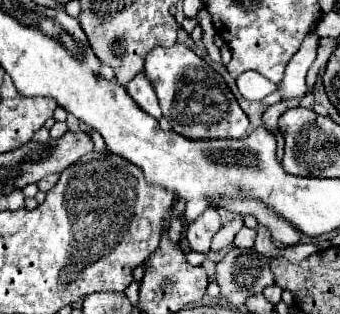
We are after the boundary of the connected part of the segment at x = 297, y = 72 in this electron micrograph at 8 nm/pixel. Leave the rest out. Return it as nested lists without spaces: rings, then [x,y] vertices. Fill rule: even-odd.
[[[311,32],[303,40],[301,48],[297,50],[297,54],[289,60],[289,64],[285,68],[285,76],[283,76],[281,84],[277,86],[277,90],[281,92],[281,100],[283,102],[305,96],[305,92],[307,92],[305,76],[307,76],[307,70],[311,68],[311,64],[315,62],[317,46],[319,46],[319,36],[315,32]]]

